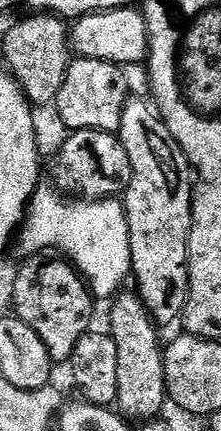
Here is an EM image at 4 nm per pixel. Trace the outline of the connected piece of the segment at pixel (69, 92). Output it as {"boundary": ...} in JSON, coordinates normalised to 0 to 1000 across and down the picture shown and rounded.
{"boundary":[[[357,130],[321,139],[299,160],[299,181],[253,227],[262,262],[303,290],[303,302],[466,299],[534,309],[552,297],[552,253],[570,246],[570,179],[511,142],[457,142],[430,132]]]}

